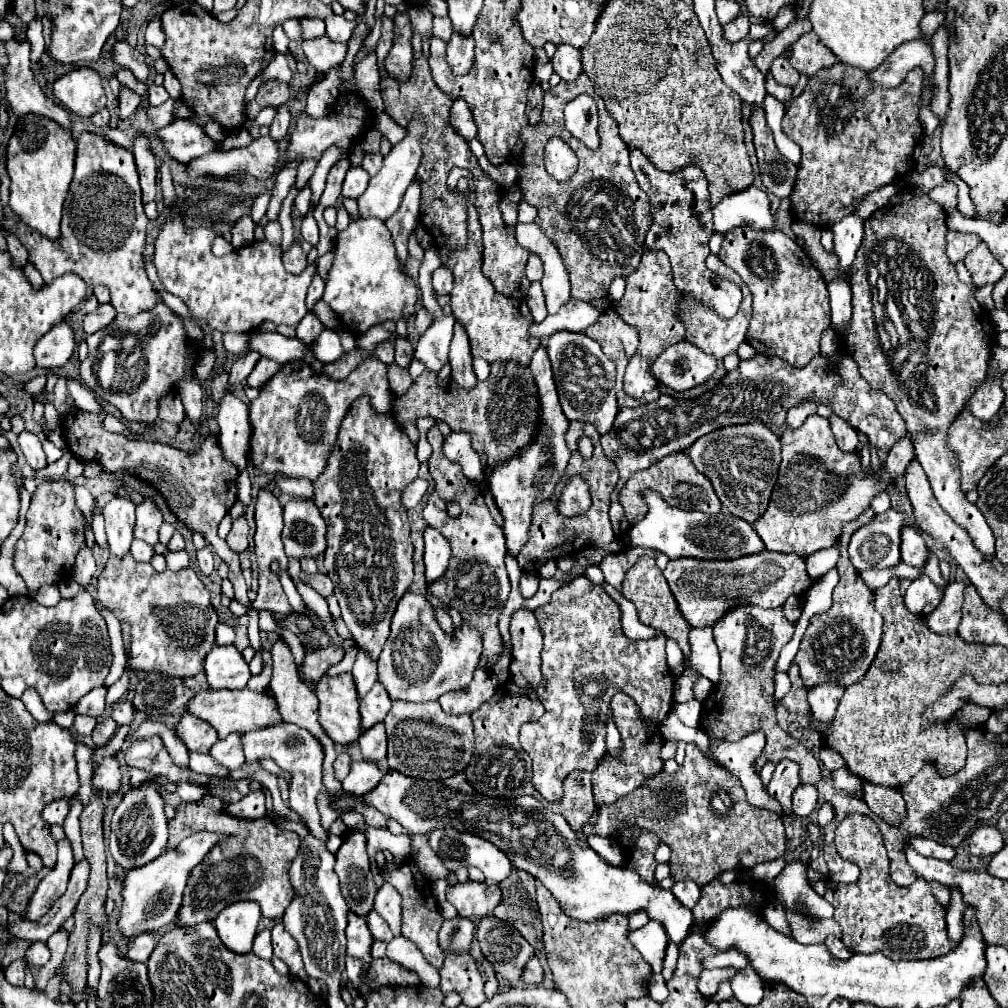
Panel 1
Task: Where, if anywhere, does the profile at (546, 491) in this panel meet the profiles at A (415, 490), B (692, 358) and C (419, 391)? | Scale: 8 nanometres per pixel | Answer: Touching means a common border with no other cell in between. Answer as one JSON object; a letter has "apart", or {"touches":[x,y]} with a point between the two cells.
{"A":"apart","B":"apart","C":{"touches":[537,427]}}

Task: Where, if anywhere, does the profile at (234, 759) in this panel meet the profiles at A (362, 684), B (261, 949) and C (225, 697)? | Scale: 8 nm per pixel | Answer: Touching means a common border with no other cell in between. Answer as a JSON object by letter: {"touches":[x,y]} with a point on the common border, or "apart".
{"A":"apart","B":"apart","C":{"touches":[230,734]}}

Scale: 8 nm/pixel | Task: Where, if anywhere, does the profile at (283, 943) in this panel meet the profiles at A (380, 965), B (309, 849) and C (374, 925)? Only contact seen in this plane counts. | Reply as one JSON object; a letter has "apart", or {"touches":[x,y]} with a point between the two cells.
{"A":"apart","B":{"touches":[297,948]},"C":"apart"}

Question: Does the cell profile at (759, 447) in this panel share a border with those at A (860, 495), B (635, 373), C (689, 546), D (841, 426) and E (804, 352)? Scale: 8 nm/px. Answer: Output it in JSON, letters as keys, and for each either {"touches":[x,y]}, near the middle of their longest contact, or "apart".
{"A":{"touches":[775,481]},"B":"apart","C":{"touches":[736,516]},"D":"apart","E":"apart"}

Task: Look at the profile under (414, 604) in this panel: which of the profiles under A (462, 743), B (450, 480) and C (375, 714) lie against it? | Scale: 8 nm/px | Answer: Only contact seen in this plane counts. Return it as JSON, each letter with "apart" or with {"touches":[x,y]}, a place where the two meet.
{"A":{"touches":[414,701]},"B":{"touches":[481,638]},"C":{"touches":[385,690]}}

